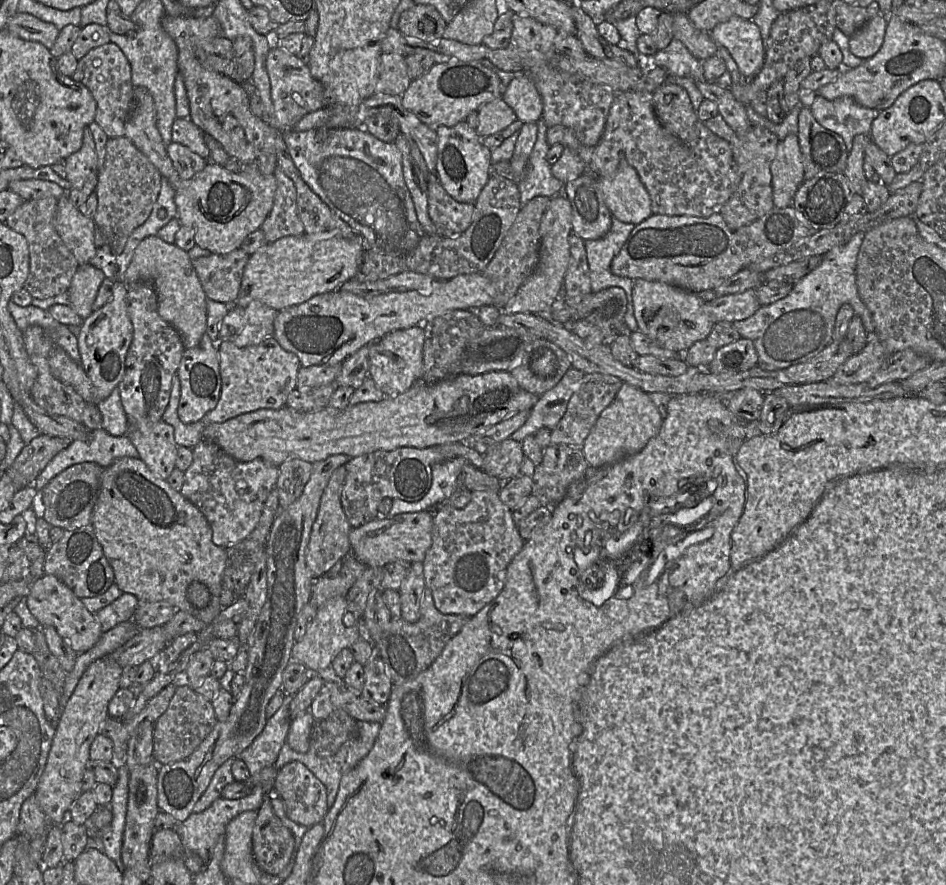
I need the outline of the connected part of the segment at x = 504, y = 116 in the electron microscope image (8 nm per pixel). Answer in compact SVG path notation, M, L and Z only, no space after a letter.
M499 96L478 109L477 134L480 138L500 133L517 119L510 106Z

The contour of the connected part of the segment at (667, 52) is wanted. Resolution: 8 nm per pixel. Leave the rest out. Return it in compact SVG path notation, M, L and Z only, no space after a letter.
M673 38L669 45L654 55L655 63L667 70L669 76L690 77L695 81L705 81L703 61L695 58L686 46Z

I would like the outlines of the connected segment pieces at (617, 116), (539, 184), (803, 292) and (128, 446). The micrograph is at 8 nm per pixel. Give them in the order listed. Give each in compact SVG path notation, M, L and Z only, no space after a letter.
M634 90L615 93L603 135L594 147L587 171L597 178L609 178L616 173L620 160L626 159L650 195L653 214L709 217L720 213L740 183L730 143L699 121L698 142L695 146L687 145L660 124L652 96Z
M541 118L538 122L537 141L528 161L526 175L517 182L520 191L521 206L536 196L552 198L557 195L566 196L565 184L552 174L546 155L549 145L546 140L548 127Z
M863 231L857 232L847 243L829 250L814 270L793 284L786 297L761 306L747 319L732 322L742 338L753 342L758 354L757 366L781 370L816 356L833 341L836 316L843 304L851 305L867 333L874 333L871 312L860 298L856 285L856 260L864 235Z
M102 428L90 430L88 439L72 441L58 452L29 486L41 490L52 478L75 464L93 462L106 468L124 457L139 457L137 449L126 435L115 437Z

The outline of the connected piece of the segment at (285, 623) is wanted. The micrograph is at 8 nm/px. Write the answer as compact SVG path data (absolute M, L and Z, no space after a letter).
M336 454L312 463L312 472L301 496L285 508L280 508L272 523L266 542L267 593L255 627L249 636L245 648L248 654L244 671L244 685L233 703L230 714L225 721L217 721L213 730L202 741L198 748L185 760L165 765L158 765L157 804L161 811L169 814L177 823L185 821L192 813L199 798L207 789L216 770L229 758L238 757L264 729L267 717L266 708L274 694L282 686L282 674L292 658L292 648L296 642L294 631L302 608L311 597L312 578L306 566L306 549L312 525L317 517L320 499L333 472L345 465L350 458L344 454Z

